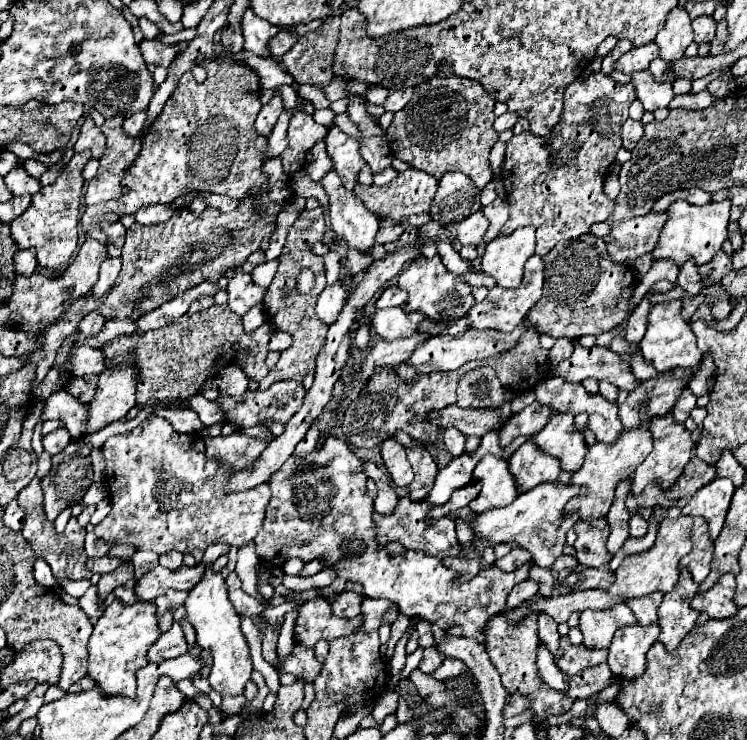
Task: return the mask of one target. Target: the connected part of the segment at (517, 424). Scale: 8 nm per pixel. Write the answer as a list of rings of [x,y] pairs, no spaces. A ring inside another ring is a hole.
[[[533,401],[529,407],[509,417],[505,427],[501,429],[501,445],[507,445],[513,437],[519,437],[519,435],[529,437],[529,435],[539,433],[549,423],[551,415],[553,413],[549,407],[541,405],[539,401]]]

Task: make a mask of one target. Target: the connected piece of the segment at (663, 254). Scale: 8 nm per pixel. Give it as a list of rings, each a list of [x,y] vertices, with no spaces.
[[[675,201],[667,209],[669,219],[661,231],[661,239],[651,253],[653,259],[673,259],[677,265],[683,265],[689,257],[697,263],[703,265],[713,259],[717,251],[721,251],[721,245],[727,241],[727,225],[729,225],[729,209],[731,201],[719,201],[719,203],[709,203],[709,205],[691,205],[687,201]]]

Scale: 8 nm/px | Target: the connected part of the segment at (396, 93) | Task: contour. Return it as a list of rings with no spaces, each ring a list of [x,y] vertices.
[[[403,87],[403,89],[391,89],[389,91],[389,97],[387,97],[387,101],[385,101],[385,111],[393,111],[393,113],[397,113],[397,111],[401,111],[407,103],[409,103],[409,99],[411,99],[411,95],[413,95],[413,87]]]

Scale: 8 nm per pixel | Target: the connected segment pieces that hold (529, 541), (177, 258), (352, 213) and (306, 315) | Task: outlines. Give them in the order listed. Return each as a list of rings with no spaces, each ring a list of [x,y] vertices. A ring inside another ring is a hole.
[[[559,481],[541,483],[539,487],[533,487],[531,491],[521,493],[511,505],[507,505],[503,509],[491,509],[487,513],[473,517],[473,531],[481,539],[485,539],[493,545],[515,543],[515,545],[527,549],[539,567],[553,567],[555,559],[563,555],[565,533],[579,519],[577,513],[567,513],[565,505],[573,497],[587,495],[587,493],[589,493],[587,487],[579,487],[579,485],[563,485]]]
[[[269,159],[267,167],[263,169],[267,171],[269,191],[271,191],[271,207],[267,207],[267,215],[263,219],[259,219],[259,215],[251,211],[251,203],[239,203],[239,207],[231,213],[221,213],[213,207],[207,207],[201,215],[195,215],[191,213],[189,207],[183,207],[177,209],[169,221],[151,225],[136,223],[127,229],[123,255],[121,255],[123,267],[113,289],[101,299],[79,297],[77,301],[73,301],[61,321],[41,331],[43,343],[37,349],[33,349],[29,355],[21,357],[25,363],[33,363],[37,367],[31,387],[37,387],[45,379],[47,371],[55,361],[57,349],[61,347],[63,339],[75,331],[83,315],[91,311],[101,313],[105,319],[115,319],[115,317],[125,319],[131,315],[143,315],[205,279],[219,281],[229,269],[241,267],[245,259],[259,249],[261,241],[265,237],[271,237],[273,221],[277,219],[277,213],[293,197],[291,183],[287,175],[283,175],[279,159]]]
[[[333,169],[321,179],[321,185],[329,195],[329,217],[335,235],[345,241],[349,249],[369,253],[375,245],[379,219],[371,215],[363,203],[353,199],[353,193],[341,185],[341,179]]]
[[[317,207],[313,211],[303,211],[295,223],[291,225],[289,233],[287,233],[287,241],[285,247],[279,255],[279,267],[277,273],[269,285],[269,289],[265,291],[263,297],[263,307],[265,313],[271,321],[271,325],[275,327],[275,331],[285,331],[293,337],[293,345],[285,351],[281,351],[281,359],[279,363],[269,371],[269,375],[259,383],[261,389],[267,389],[271,383],[275,381],[297,381],[303,383],[303,379],[307,375],[315,375],[315,357],[319,353],[319,349],[323,347],[325,335],[327,335],[327,325],[315,315],[315,301],[317,295],[323,291],[325,283],[325,267],[323,267],[323,257],[317,257],[311,253],[311,245],[315,241],[319,241],[317,237],[325,235],[325,221],[323,221],[323,207]],[[303,269],[311,269],[315,273],[315,285],[309,293],[301,293],[297,289],[297,277]]]

